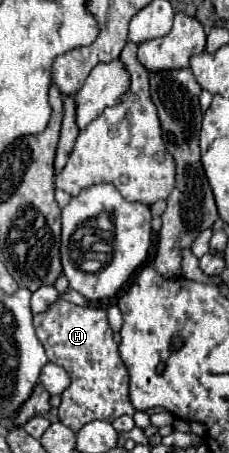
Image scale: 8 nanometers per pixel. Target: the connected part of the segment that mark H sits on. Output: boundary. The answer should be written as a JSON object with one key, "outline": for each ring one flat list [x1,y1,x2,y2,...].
{"outline":[[59,299,49,311,35,315,33,325,49,361,61,365,71,375,71,385,61,393,59,405,59,419,69,429,77,433,89,421,103,419,113,423,121,415,135,413,129,401,129,375,119,357,117,343,113,341,105,309,79,307]]}

